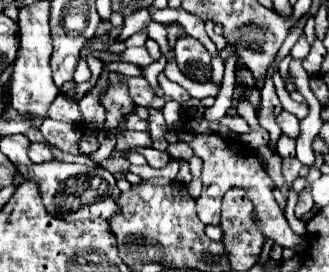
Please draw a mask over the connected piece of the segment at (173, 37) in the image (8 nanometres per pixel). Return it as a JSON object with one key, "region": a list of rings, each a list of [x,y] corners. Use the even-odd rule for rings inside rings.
{"region":[[[171,23],[166,26],[167,38],[170,49],[173,51],[174,45],[179,35],[186,33],[185,29],[178,23]]]}

